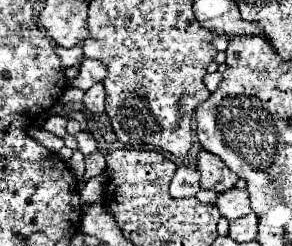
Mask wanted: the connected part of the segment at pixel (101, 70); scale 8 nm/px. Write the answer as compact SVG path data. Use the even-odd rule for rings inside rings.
M86 58L86 60L80 64L80 74L78 74L74 80L70 80L70 86L80 88L80 90L86 92L92 84L102 82L104 76L106 76L106 66L104 66L100 60L88 60L88 58Z

